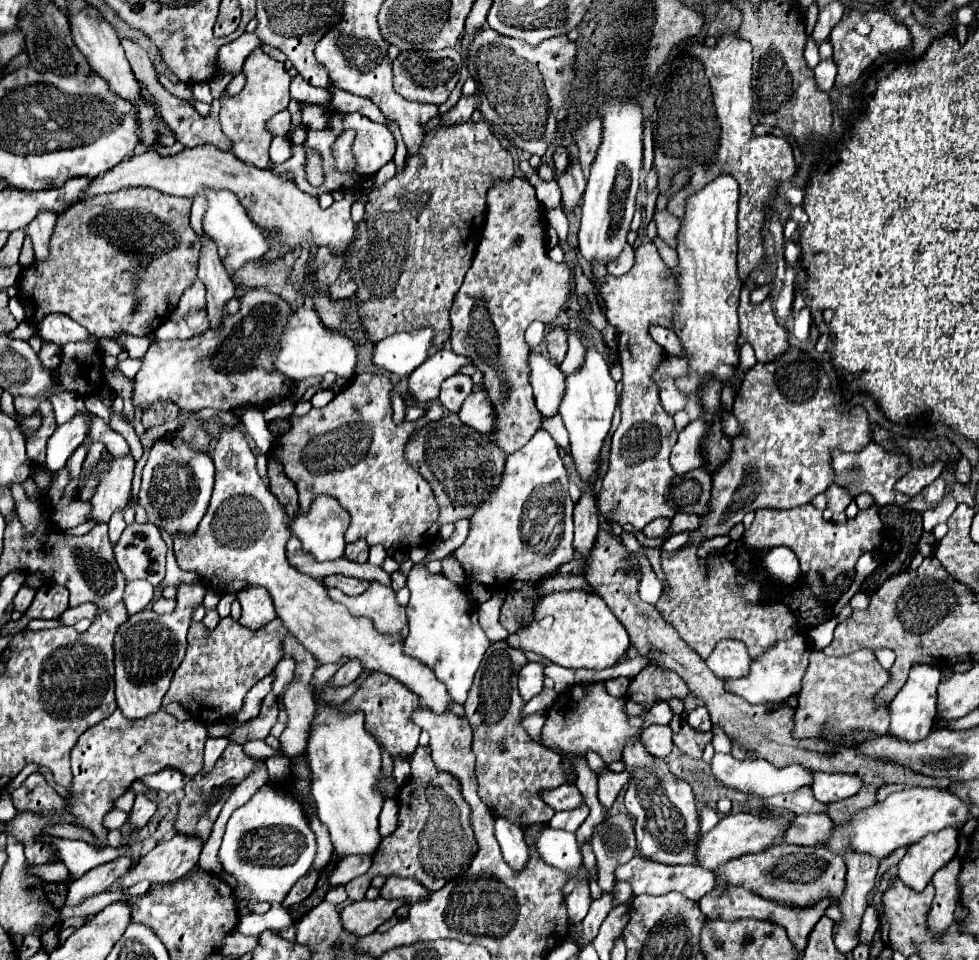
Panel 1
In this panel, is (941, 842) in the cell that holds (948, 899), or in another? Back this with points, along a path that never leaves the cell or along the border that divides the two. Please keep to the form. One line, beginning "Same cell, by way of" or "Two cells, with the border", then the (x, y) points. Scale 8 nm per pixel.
Two cells, with the border (932, 883), (934, 875), (940, 869), (947, 867), (947, 864), (949, 864), (949, 862), (951, 862), (953, 858), (956, 858), (956, 855), (958, 855)

